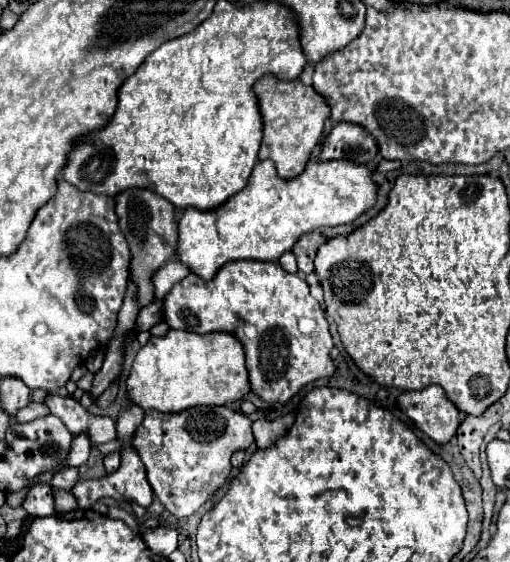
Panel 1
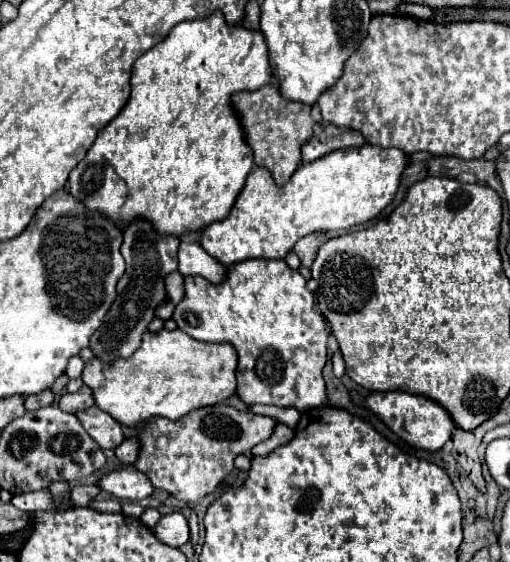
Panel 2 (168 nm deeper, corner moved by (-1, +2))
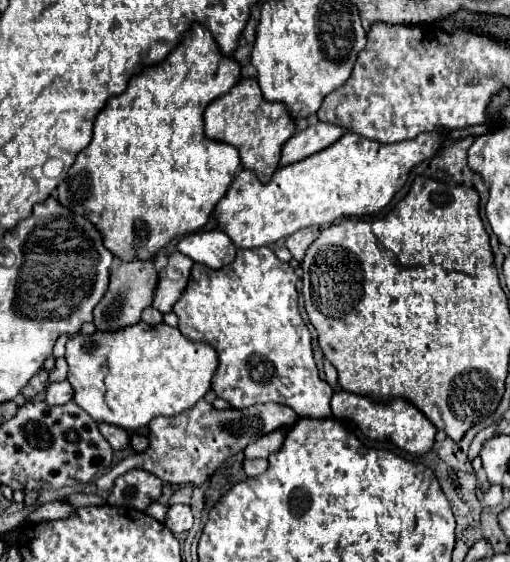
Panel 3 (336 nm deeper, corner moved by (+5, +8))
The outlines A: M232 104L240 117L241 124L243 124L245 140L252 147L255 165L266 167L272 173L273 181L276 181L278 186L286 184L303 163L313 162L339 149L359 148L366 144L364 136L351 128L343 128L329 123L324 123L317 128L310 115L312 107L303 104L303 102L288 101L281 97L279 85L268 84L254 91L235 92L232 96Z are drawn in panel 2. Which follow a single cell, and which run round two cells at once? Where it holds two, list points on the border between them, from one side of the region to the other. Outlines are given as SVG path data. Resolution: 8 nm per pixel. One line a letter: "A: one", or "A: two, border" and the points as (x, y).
A: two, border (316, 127), (301, 148), (302, 163)

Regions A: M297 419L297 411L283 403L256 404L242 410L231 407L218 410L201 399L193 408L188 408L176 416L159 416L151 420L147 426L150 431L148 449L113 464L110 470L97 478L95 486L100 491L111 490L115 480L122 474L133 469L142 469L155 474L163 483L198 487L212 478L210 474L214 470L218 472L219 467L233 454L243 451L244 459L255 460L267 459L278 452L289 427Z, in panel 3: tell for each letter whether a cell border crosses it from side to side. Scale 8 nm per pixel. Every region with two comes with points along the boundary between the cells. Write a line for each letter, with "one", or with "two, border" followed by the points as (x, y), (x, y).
A: two, border (288, 428), (279, 427), (266, 433), (250, 442), (242, 450)

